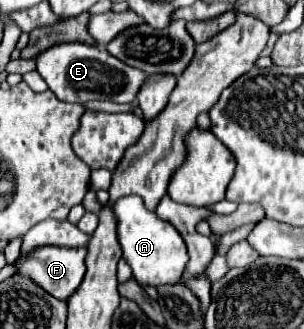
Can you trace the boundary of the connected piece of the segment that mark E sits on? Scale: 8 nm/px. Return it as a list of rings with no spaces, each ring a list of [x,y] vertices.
[[[57,44],[37,56],[37,72],[47,82],[49,90],[65,102],[91,102],[91,100],[109,100],[117,104],[133,104],[139,88],[147,80],[147,74],[139,72],[115,60],[103,46],[97,44]]]

